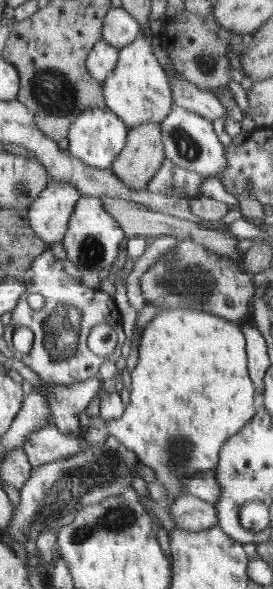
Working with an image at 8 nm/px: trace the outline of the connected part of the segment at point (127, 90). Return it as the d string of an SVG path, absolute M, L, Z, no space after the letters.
M142 35L120 50L115 72L107 77L103 87L107 106L121 117L130 129L135 129L149 121L161 123L174 107L169 76L154 51L152 37Z

